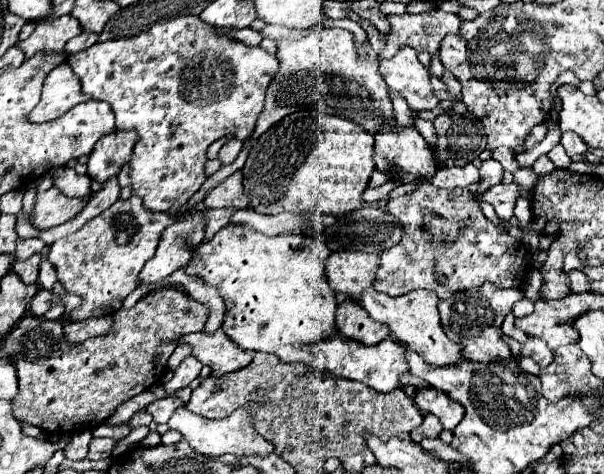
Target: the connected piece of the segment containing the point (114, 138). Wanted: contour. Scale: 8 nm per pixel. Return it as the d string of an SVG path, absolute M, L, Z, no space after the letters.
M112 130L102 138L88 160L88 176L92 180L98 180L100 184L110 180L112 176L118 176L120 168L130 162L132 148L136 142L136 134L132 132L118 132Z

